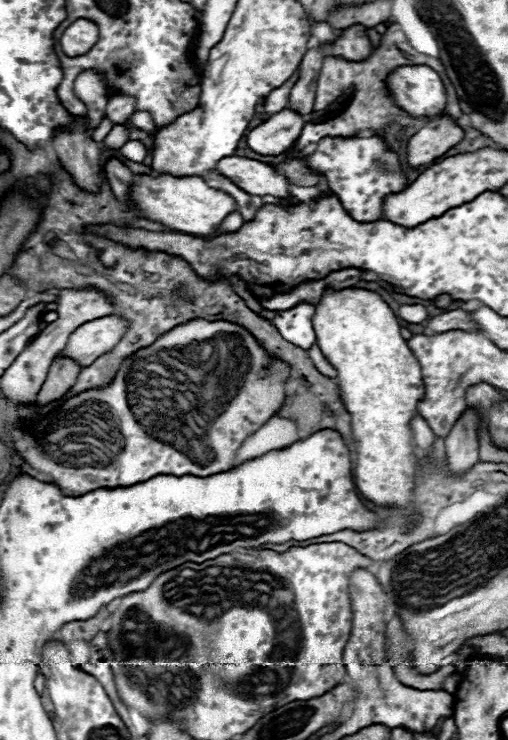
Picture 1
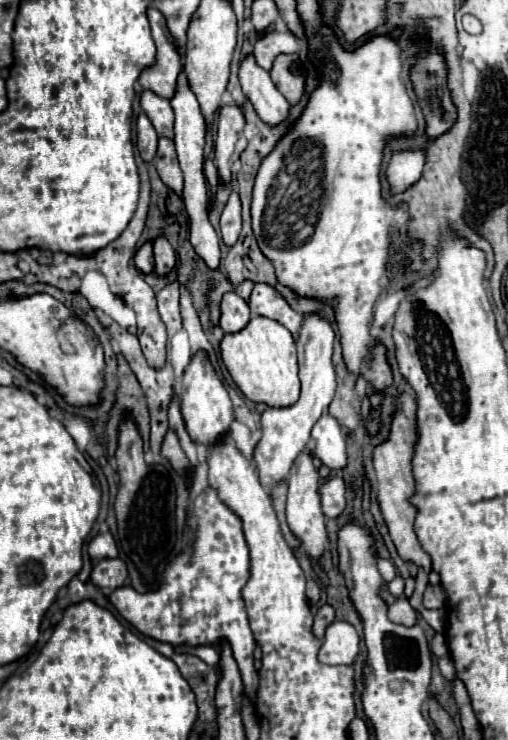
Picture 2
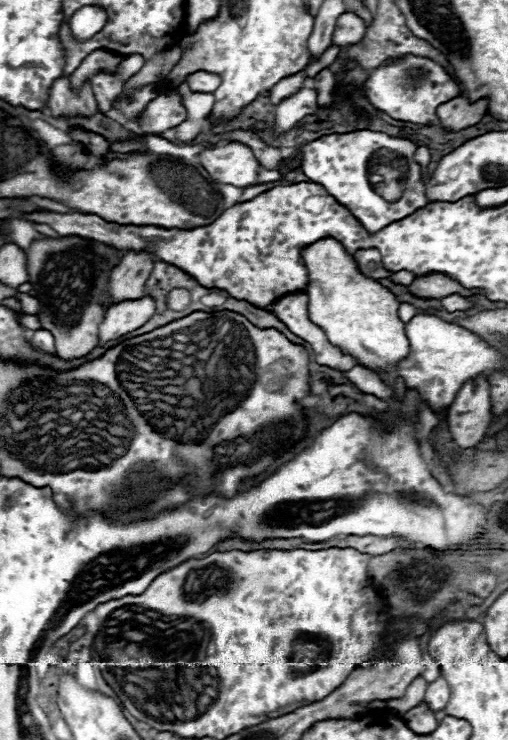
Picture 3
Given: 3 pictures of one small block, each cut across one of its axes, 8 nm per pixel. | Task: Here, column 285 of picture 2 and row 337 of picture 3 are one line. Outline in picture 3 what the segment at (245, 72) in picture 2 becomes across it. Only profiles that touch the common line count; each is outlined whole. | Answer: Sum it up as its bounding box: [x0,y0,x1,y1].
[98,296,156,346]

